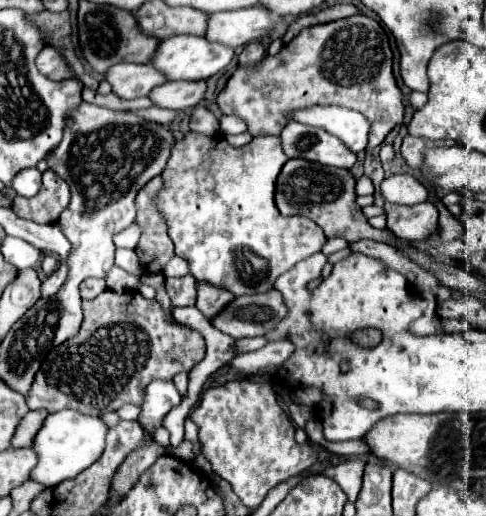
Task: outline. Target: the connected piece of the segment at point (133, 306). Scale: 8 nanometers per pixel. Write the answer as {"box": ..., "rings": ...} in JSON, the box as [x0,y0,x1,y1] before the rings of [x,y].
{"box":[27,290,205,416],"rings":[[[105,290],[93,300],[83,302],[83,324],[79,334],[53,348],[35,374],[31,390],[27,394],[27,406],[31,410],[45,408],[47,412],[59,412],[73,408],[83,414],[103,416],[105,412],[119,410],[123,404],[141,404],[145,386],[153,378],[173,378],[177,372],[191,370],[205,358],[205,338],[199,330],[177,324],[171,314],[163,310],[157,298],[147,300],[139,292],[113,292]]]}

